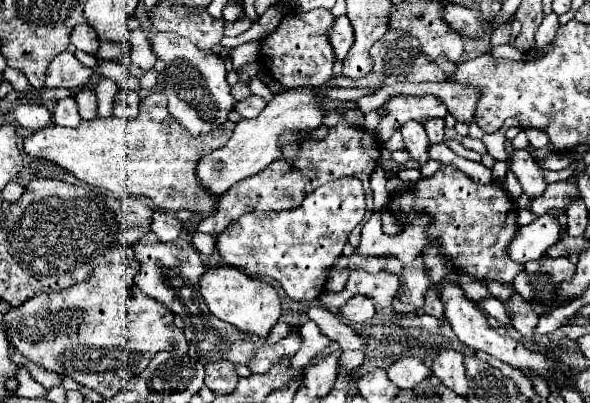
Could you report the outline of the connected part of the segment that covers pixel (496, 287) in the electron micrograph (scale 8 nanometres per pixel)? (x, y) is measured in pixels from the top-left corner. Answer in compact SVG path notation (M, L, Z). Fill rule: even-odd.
M488 280L488 292L494 294L496 298L500 298L500 302L506 306L510 296L514 294L514 288L512 288L512 284L502 284L498 280Z

